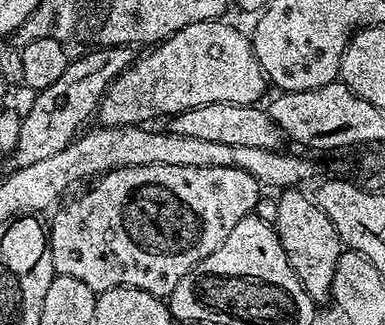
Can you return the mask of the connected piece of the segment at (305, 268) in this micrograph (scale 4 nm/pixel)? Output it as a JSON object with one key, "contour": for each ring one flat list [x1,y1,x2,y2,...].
{"contour":[[300,187,285,189,276,197,278,219,274,228,282,243,282,251,286,251,286,259,298,275,302,287,311,295,313,301,323,303,332,296,334,273,342,252,342,242,326,211,318,208,315,200,309,194,307,197,304,191]]}

